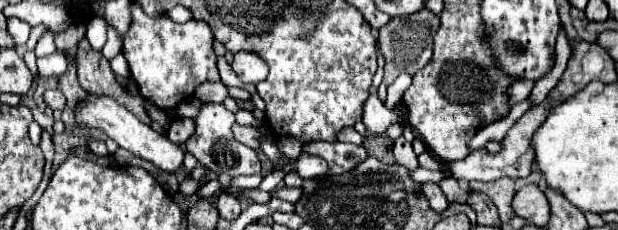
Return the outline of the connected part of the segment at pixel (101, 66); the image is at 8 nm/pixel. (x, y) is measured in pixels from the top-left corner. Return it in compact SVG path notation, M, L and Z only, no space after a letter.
M89 41L79 43L79 51L75 57L77 63L77 75L79 85L93 95L111 95L119 105L127 107L135 117L139 117L143 123L151 125L151 117L145 113L143 99L131 97L123 91L123 87L115 81L115 73L109 67L109 61L95 51Z

